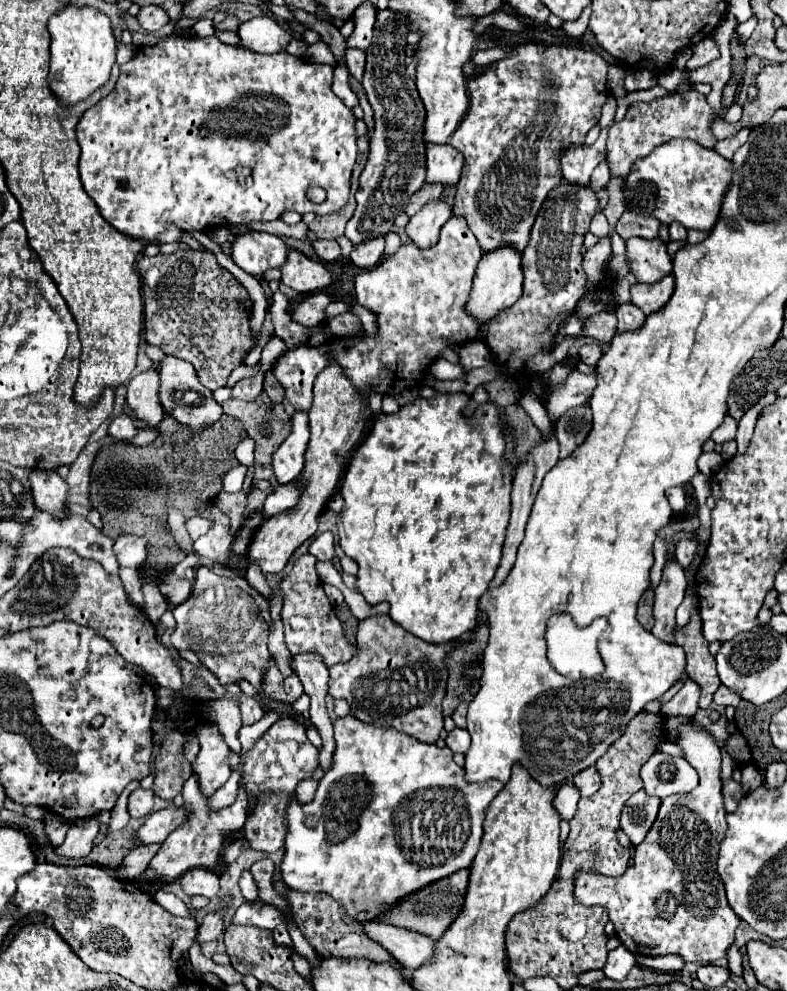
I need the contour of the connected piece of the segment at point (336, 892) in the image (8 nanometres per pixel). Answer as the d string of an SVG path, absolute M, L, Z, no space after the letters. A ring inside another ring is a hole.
M345 716L345 718L335 720L335 742L337 742L339 748L337 748L335 758L333 758L333 768L331 768L331 772L325 772L325 776L321 778L315 800L311 804L293 802L287 810L289 834L285 838L285 858L283 858L283 864L281 864L283 882L287 884L287 888L297 890L297 892L325 892L325 894L333 896L337 902L341 902L341 906L347 910L349 916L353 916L357 920L369 920L369 918L377 916L379 910L393 906L403 896L427 886L429 882L445 878L445 876L449 876L449 874L453 874L461 868L469 868L473 864L473 858L479 850L479 842L481 842L481 836L483 836L483 828L481 828L483 812L491 804L491 800L497 796L497 792L503 788L503 782L497 782L497 780L475 782L475 784L465 782L465 770L455 764L453 752L465 754L469 750L471 736L469 736L467 730L455 728L445 738L447 748L439 748L435 744L425 744L425 742L419 742L419 740L407 736L407 734L401 734L399 730L373 726L373 724L367 724L367 722L357 722L357 718Z

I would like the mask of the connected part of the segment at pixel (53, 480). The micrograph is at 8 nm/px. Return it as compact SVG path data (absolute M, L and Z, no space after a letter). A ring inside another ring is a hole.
M31 470L29 474L31 482L31 492L35 506L39 510L51 512L55 516L61 516L65 512L65 494L67 494L67 484L55 470Z

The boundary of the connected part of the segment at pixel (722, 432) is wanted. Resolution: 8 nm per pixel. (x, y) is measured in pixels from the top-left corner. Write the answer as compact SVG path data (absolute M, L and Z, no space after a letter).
M727 414L725 420L723 420L723 424L711 434L711 440L715 440L717 444L723 444L723 442L733 440L735 434L737 434L737 420L729 418L729 414Z

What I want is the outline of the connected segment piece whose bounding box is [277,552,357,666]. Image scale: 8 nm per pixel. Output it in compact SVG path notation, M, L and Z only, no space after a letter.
M309 552L293 564L293 570L277 584L277 590L283 596L281 620L285 624L285 644L291 654L317 652L323 656L327 666L349 662L349 658L357 654L355 644L345 636L343 624L325 596L323 584L315 572L315 558Z

